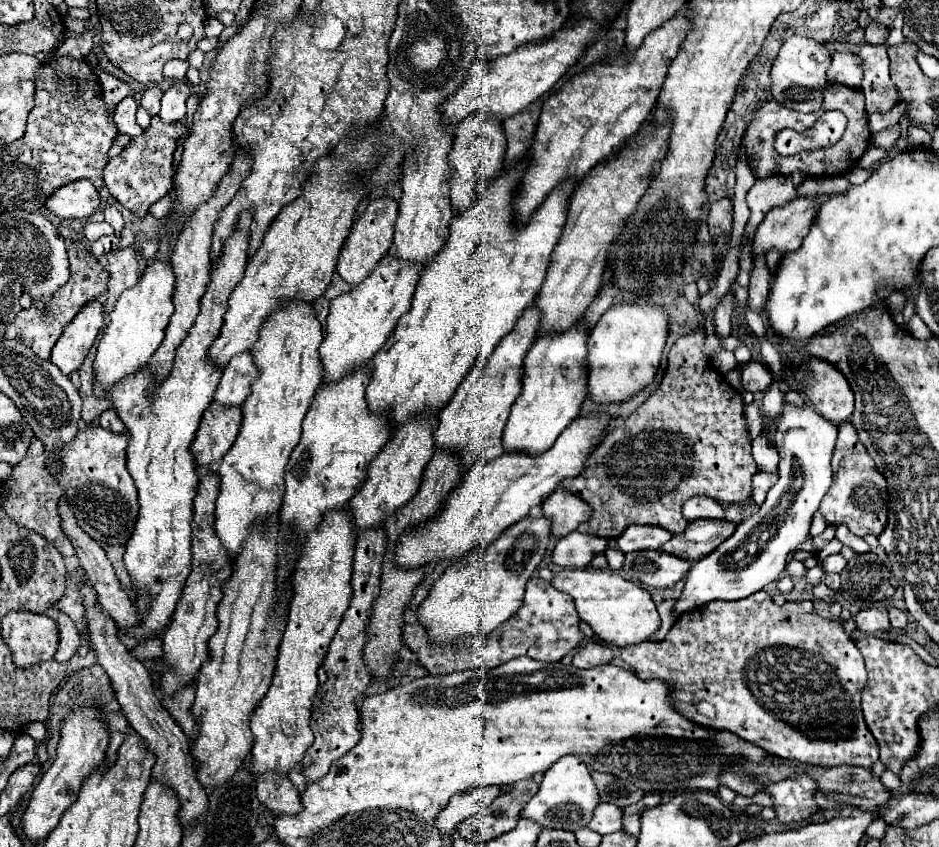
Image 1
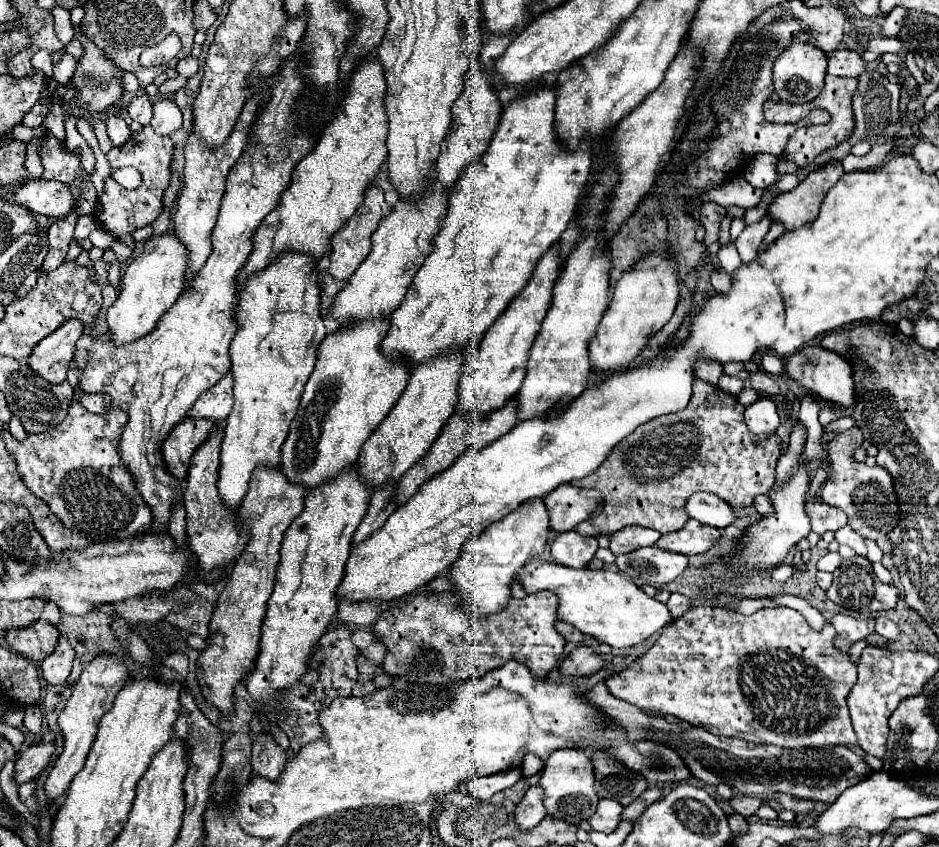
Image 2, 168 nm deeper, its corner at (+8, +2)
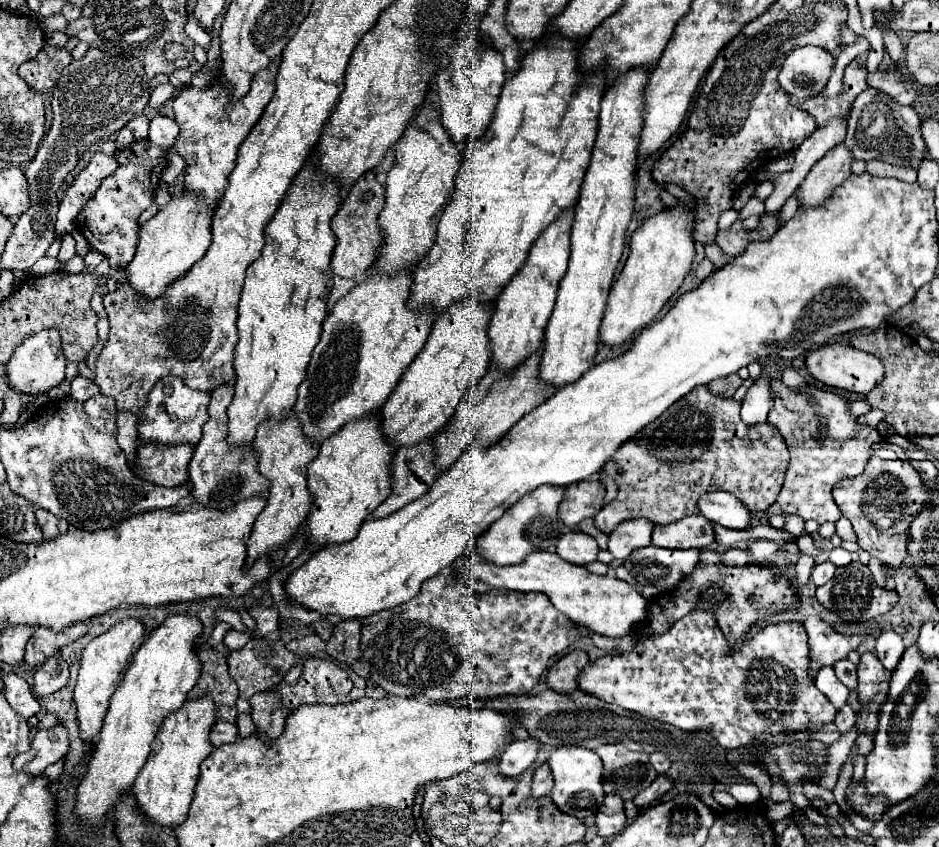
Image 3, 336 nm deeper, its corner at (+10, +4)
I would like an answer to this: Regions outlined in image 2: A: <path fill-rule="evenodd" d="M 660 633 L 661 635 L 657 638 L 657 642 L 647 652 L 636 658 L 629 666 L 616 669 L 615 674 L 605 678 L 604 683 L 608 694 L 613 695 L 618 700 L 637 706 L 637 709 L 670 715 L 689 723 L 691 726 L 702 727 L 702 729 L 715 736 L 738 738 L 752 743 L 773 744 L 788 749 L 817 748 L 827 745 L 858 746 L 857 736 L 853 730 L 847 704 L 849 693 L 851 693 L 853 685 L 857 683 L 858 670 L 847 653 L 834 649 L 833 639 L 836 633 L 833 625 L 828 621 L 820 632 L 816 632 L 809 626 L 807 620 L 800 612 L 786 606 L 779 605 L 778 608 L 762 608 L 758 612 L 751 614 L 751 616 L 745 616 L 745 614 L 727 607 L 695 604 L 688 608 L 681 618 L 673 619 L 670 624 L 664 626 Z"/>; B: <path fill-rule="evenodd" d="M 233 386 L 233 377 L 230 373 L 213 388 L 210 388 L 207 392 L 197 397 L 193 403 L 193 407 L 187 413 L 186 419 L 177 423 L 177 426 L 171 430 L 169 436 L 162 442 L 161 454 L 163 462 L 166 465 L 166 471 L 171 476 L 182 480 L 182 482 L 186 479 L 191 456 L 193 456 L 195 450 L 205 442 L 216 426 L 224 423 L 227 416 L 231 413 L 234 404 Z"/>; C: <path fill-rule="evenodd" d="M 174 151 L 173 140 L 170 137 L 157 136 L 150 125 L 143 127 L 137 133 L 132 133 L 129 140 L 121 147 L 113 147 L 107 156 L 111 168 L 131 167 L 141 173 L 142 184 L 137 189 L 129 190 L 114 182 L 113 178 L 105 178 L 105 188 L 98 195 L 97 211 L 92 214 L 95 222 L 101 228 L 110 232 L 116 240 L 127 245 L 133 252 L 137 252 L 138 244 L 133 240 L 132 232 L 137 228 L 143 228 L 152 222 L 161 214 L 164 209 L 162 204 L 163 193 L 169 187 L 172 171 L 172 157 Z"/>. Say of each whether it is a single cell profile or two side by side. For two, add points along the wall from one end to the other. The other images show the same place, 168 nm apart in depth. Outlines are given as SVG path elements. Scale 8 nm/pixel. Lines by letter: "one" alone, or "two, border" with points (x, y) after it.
A: one
B: two, border (186, 419), (205, 419), (215, 421), (218, 424)
C: one

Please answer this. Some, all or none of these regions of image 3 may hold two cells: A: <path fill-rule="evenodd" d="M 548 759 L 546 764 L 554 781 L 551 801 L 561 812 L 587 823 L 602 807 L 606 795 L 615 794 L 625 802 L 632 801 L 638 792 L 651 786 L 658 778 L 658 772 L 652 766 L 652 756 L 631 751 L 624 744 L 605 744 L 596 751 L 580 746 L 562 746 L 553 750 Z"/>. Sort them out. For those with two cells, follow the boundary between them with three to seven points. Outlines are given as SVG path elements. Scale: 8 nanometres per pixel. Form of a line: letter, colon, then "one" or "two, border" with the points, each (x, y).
A: two, border (596, 751), (595, 753), (602, 763), (601, 787), (606, 794)

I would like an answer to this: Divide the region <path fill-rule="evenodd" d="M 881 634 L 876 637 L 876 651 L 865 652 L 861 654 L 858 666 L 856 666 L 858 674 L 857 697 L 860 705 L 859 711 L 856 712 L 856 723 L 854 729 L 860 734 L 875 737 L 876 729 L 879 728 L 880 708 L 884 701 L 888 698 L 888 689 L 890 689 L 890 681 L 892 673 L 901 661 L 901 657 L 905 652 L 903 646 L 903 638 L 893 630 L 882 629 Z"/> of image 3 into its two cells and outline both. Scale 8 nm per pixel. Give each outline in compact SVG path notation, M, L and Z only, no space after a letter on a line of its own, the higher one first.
M882 629L876 637L876 656L879 657L884 668L893 673L905 652L903 638L893 630Z
M865 652L860 658L856 666L860 709L856 712L854 729L860 734L875 737L879 728L880 708L887 701L892 673L884 668L875 652Z

